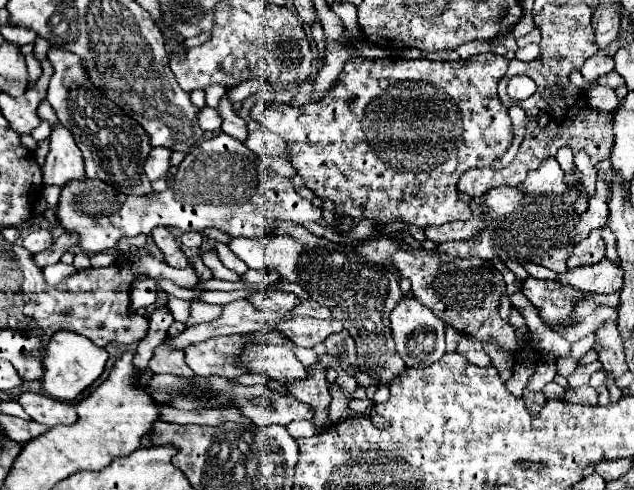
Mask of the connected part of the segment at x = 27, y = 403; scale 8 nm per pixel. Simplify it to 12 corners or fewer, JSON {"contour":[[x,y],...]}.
{"contour":[[21,393],[19,403],[33,421],[47,427],[73,425],[69,401]]}

